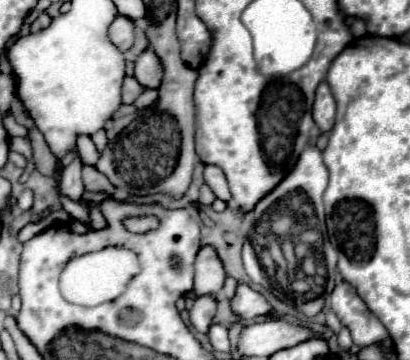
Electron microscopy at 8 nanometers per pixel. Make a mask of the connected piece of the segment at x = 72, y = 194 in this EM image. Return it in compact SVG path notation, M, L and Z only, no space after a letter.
M76 157L68 167L64 167L62 171L62 181L58 185L58 191L62 195L68 195L70 199L80 201L82 193L84 193L84 183L82 183L82 159Z

